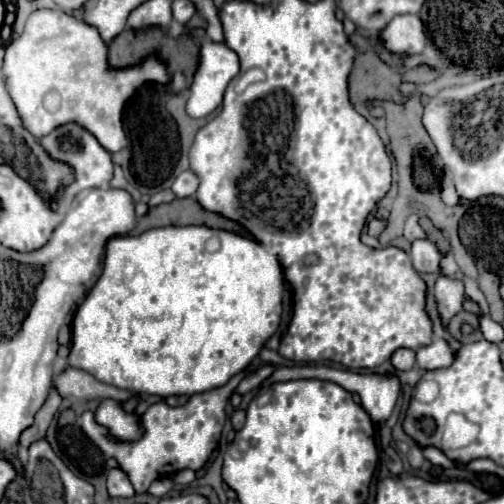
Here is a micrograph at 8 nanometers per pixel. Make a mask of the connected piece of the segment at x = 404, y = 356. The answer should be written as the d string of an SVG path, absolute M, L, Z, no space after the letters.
M397 349L393 355L391 355L391 363L397 371L407 371L415 365L415 351L413 349Z

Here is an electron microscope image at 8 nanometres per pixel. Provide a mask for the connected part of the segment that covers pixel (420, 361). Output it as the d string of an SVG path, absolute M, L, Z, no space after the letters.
M435 339L431 345L417 351L417 365L425 371L449 367L455 361L455 349L445 339Z

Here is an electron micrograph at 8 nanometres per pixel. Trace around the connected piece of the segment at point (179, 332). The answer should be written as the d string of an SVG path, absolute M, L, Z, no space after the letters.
M161 227L149 229L137 237L125 235L115 237L107 243L107 255L103 263L103 273L97 279L95 287L89 291L85 301L79 305L75 319L73 319L73 341L71 351L67 357L67 365L75 369L83 369L91 373L97 381L133 391L133 393L147 393L157 397L171 397L171 395L193 395L223 387L233 375L241 373L263 349L267 339L277 331L281 321L281 299L283 299L283 269L275 255L263 249L261 243L211 227Z

